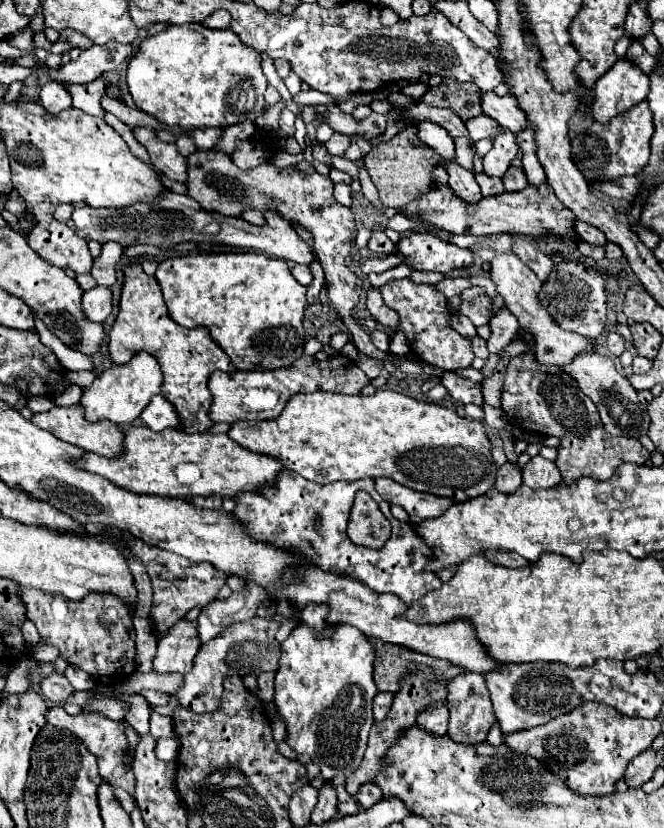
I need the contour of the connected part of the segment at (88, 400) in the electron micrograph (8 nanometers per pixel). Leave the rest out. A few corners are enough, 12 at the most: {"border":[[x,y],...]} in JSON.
{"border":[[138,351],[84,389],[88,421],[130,425],[160,393],[156,357]]}

